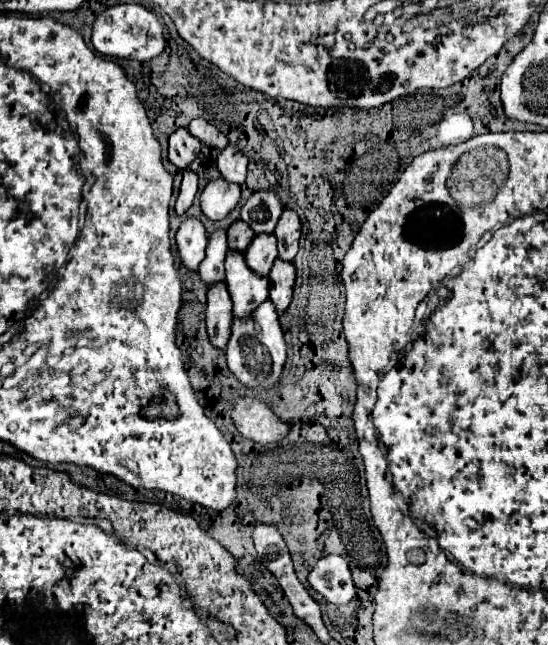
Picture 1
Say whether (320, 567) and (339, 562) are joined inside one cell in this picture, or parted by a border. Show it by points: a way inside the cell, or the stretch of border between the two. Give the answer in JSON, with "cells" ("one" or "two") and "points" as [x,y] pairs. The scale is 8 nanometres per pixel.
{"cells":"one","points":[[329,567]]}

